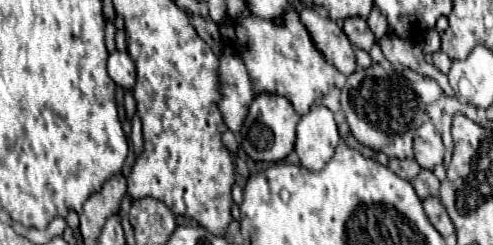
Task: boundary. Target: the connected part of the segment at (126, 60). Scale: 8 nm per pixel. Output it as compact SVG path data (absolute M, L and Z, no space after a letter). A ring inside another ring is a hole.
M115 50L113 54L109 54L107 72L117 86L121 86L125 90L135 88L135 62L131 60L131 56L127 52Z

